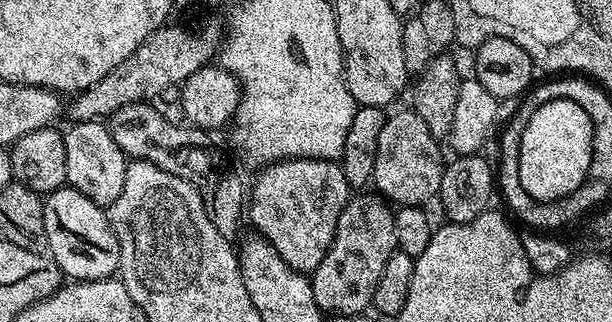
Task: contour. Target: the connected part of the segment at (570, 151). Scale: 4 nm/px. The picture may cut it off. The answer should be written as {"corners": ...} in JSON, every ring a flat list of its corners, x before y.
{"corners":[[553,100,544,102,528,118,528,126,524,126,524,134,520,138,520,186,532,194,536,201,551,201,572,194,585,183,591,175,590,163,594,153,594,131,590,116,584,114,584,106,576,106,571,100]]}

